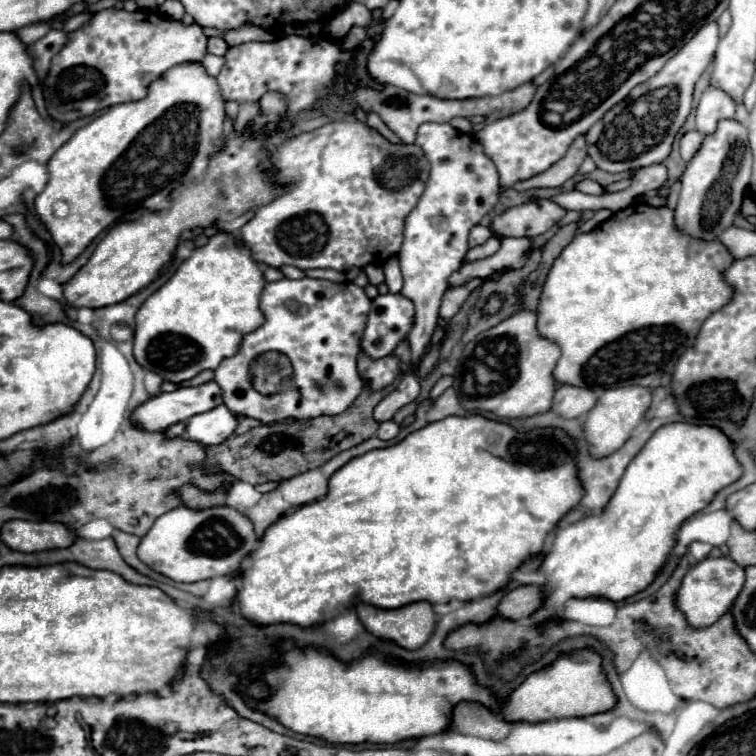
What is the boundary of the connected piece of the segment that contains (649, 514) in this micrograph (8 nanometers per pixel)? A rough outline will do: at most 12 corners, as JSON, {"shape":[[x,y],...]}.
{"shape":[[661,426],[605,510],[545,554],[555,620],[573,596],[653,584],[683,522],[741,478],[717,426]]}

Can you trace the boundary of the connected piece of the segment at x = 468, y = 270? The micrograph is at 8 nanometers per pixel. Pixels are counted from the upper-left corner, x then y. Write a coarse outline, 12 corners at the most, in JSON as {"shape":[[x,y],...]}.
{"shape":[[501,238],[497,254],[463,264],[449,278],[461,286],[519,270],[533,252],[531,238]]}

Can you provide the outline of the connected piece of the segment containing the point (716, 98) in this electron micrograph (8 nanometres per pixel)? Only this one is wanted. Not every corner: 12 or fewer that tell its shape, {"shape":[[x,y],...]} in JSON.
{"shape":[[709,86],[695,110],[697,130],[711,134],[721,118],[735,118],[735,102]]}

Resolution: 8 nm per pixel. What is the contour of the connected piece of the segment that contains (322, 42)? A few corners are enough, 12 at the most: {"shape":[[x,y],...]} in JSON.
{"shape":[[285,36],[229,48],[225,100],[269,90],[301,112],[349,64],[333,38]]}

